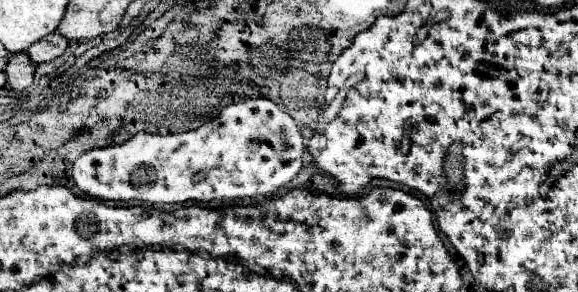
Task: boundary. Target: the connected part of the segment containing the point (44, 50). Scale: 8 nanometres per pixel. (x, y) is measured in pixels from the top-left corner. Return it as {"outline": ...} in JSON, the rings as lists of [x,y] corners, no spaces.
{"outline":[[[53,32],[53,34],[45,36],[43,40],[35,42],[35,44],[27,50],[27,54],[29,54],[29,58],[31,58],[35,64],[41,64],[41,62],[51,62],[53,58],[61,56],[61,54],[65,52],[65,48],[67,48],[67,40],[65,40],[63,36],[59,36],[57,32]]]}

